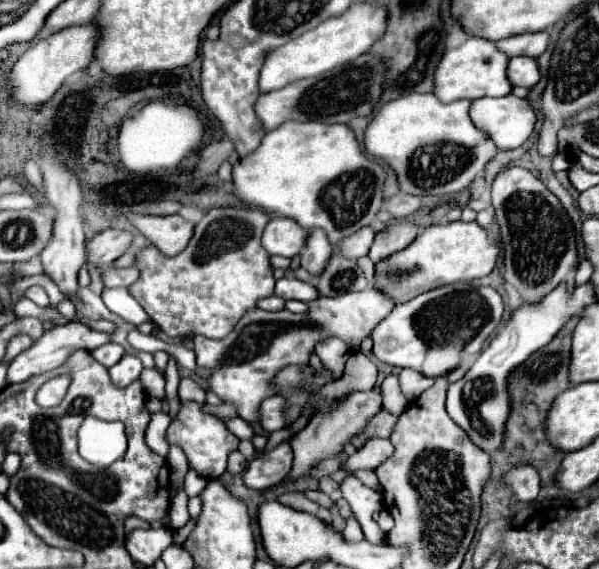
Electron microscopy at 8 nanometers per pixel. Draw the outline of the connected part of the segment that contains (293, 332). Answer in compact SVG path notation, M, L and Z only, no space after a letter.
M365 288L361 292L349 292L337 298L317 298L309 302L309 310L303 314L293 314L287 308L279 312L267 312L261 308L251 308L239 320L235 330L221 340L195 336L195 356L197 364L213 368L213 376L207 378L207 388L213 390L221 400L233 402L237 406L239 418L247 422L259 422L259 408L265 398L277 394L273 380L285 366L309 366L311 354L315 354L315 344L327 338L341 338L349 348L357 350L373 326L385 318L393 308L387 296L381 296L375 288Z

